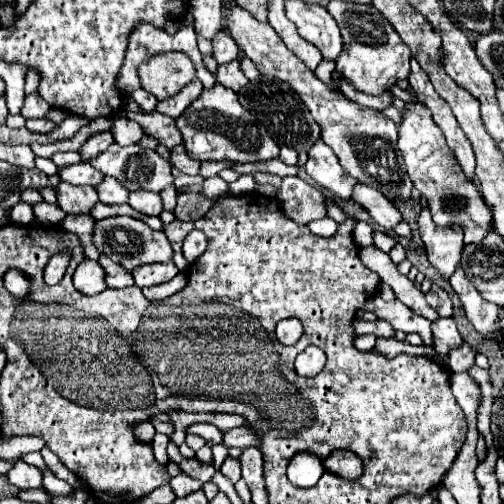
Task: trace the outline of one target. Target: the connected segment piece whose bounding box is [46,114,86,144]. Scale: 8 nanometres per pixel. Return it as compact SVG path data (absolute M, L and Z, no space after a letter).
M68 116L60 126L56 126L50 134L46 136L46 142L48 144L52 144L52 142L58 142L58 140L66 140L66 138L72 138L82 126L86 124L86 120L84 118L80 118L80 116Z

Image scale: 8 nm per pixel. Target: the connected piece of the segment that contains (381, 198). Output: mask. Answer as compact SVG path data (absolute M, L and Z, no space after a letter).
M364 184L354 186L352 202L360 204L372 216L372 220L384 230L392 230L398 222L402 222L402 216L396 210L396 206L382 192L374 188L368 188Z

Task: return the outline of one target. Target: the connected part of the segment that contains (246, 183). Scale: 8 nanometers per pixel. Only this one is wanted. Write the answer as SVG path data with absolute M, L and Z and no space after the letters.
M240 176L236 182L232 182L228 186L228 194L230 196L240 196L240 194L246 194L246 192L252 192L256 188L256 182L252 180L252 176Z

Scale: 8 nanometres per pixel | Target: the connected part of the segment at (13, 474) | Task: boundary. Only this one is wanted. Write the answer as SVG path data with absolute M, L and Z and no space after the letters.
M18 460L12 470L6 474L8 480L12 484L16 484L20 490L28 490L28 488L42 488L42 472L30 464L26 464L24 460Z

